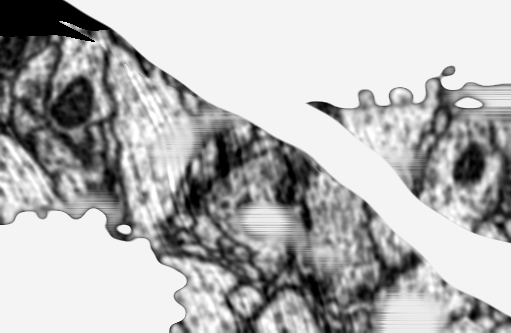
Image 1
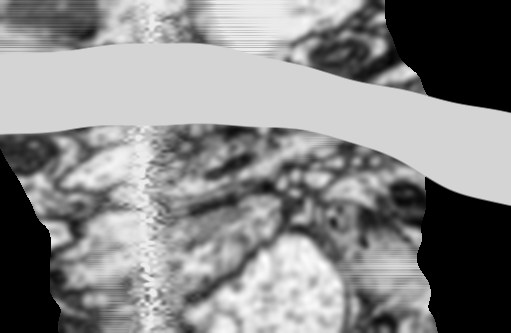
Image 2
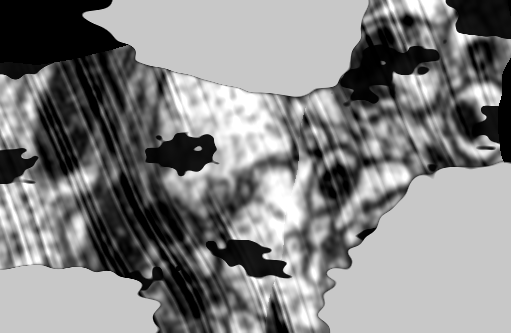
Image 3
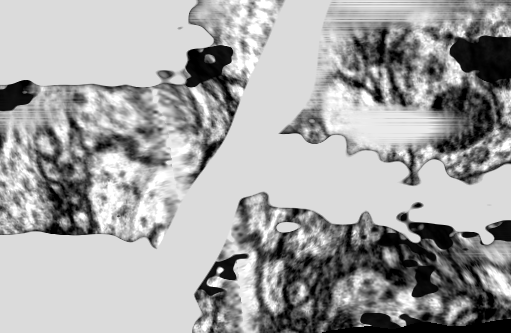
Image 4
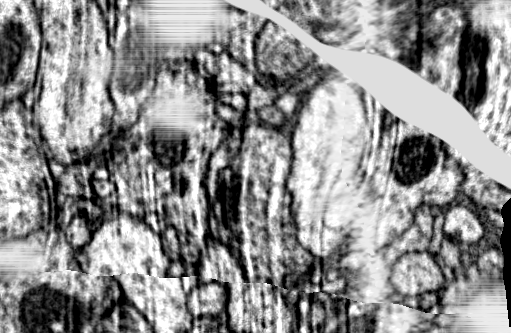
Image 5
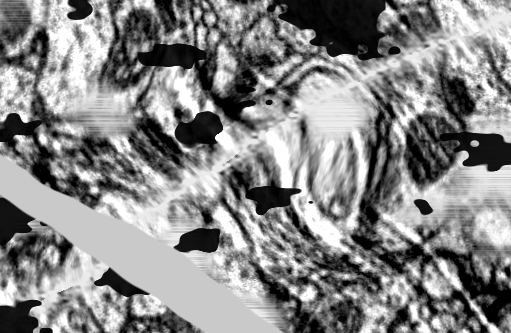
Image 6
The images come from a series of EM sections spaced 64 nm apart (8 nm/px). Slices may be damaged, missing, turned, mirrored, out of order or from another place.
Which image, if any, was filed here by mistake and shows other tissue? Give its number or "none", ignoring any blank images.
3

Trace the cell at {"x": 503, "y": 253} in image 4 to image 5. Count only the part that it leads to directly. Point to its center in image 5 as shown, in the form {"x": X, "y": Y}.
{"x": 424, "y": 302}

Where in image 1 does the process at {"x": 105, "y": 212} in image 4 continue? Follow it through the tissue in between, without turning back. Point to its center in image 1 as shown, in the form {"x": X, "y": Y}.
{"x": 196, "y": 282}

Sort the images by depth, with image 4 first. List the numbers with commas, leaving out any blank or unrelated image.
4, 6, 5, 2, 1

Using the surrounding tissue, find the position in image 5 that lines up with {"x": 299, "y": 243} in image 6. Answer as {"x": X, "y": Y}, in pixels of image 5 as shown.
{"x": 290, "y": 253}

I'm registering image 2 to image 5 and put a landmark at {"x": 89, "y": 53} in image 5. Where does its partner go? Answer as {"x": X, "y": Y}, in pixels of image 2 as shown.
{"x": 334, "y": 6}

